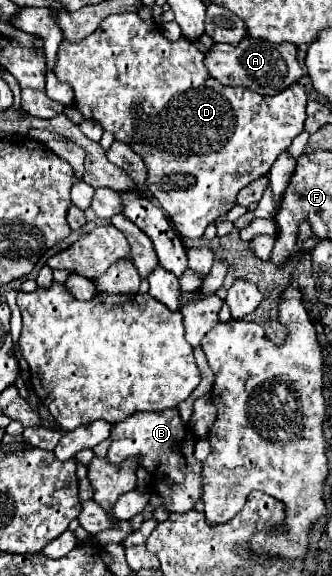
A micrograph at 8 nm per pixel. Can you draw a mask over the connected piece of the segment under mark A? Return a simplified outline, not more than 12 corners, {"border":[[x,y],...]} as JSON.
{"border":[[213,44],[205,66],[223,86],[273,96],[303,70],[295,44]]}

